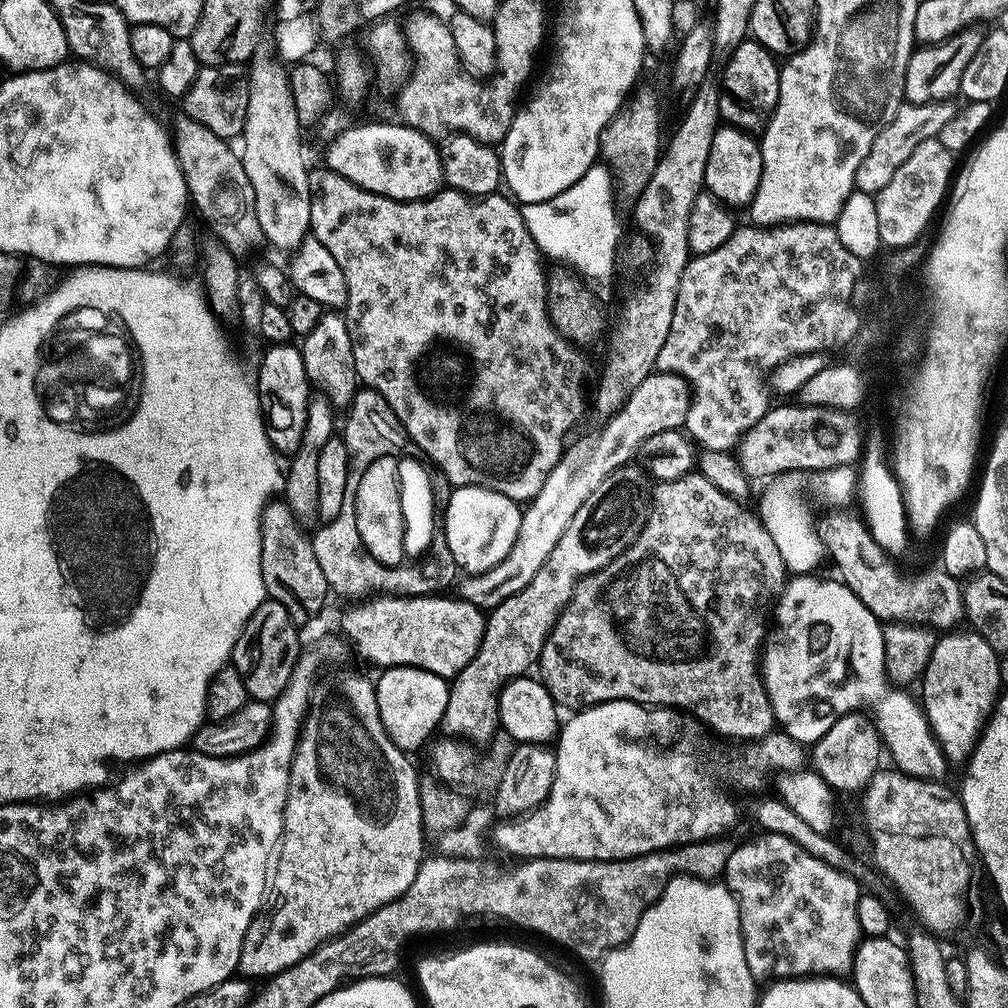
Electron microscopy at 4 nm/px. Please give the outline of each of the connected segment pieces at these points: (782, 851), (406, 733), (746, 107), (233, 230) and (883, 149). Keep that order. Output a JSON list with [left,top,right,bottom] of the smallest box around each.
[[722,832,862,982],[374,668,450,754],[718,38,780,133],[174,114,264,254],[855,100,957,194]]

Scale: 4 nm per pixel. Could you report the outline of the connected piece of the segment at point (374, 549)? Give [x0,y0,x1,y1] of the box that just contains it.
[352,455,406,568]

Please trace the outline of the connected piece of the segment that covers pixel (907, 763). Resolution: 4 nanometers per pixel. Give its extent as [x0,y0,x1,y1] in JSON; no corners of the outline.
[764,574,938,778]

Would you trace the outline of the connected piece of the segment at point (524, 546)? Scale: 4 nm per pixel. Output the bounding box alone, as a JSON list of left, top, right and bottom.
[461,371,690,610]

